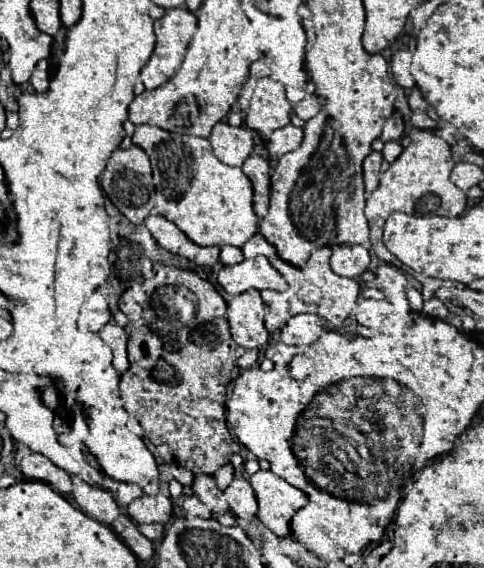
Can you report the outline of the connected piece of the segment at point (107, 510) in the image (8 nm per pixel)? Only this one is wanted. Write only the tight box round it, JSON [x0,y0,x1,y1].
[72,478,120,524]

